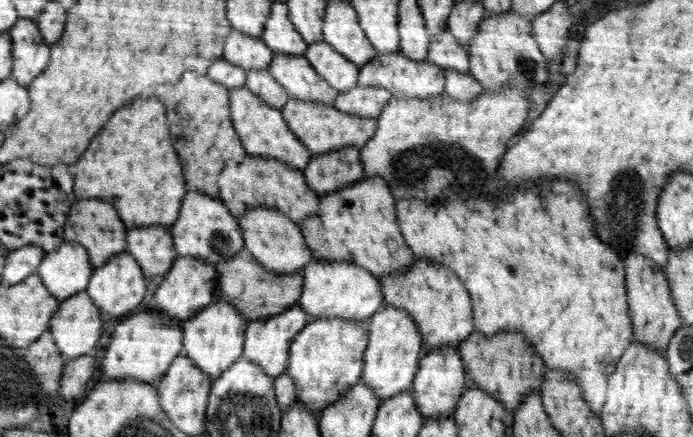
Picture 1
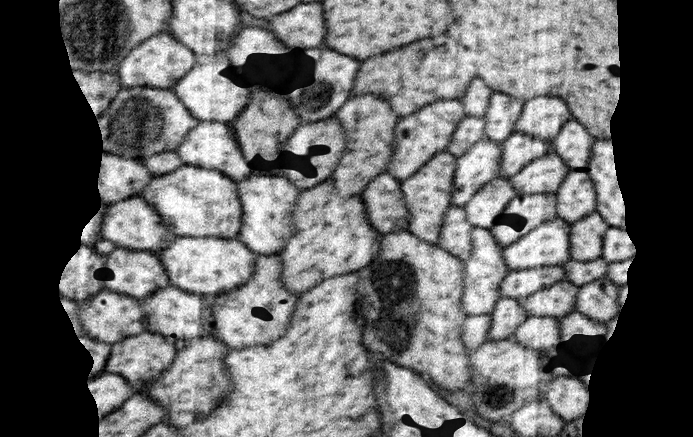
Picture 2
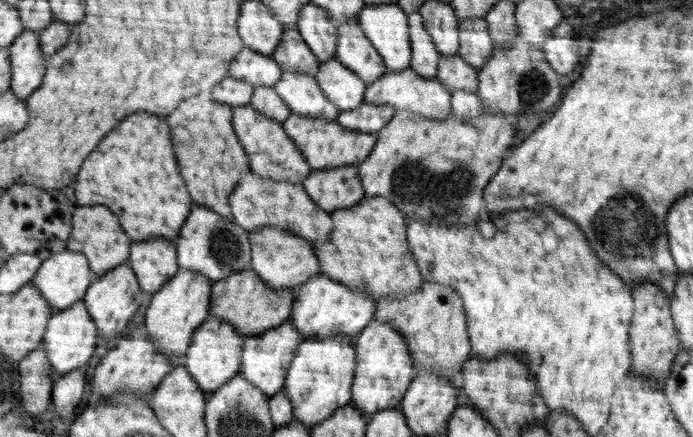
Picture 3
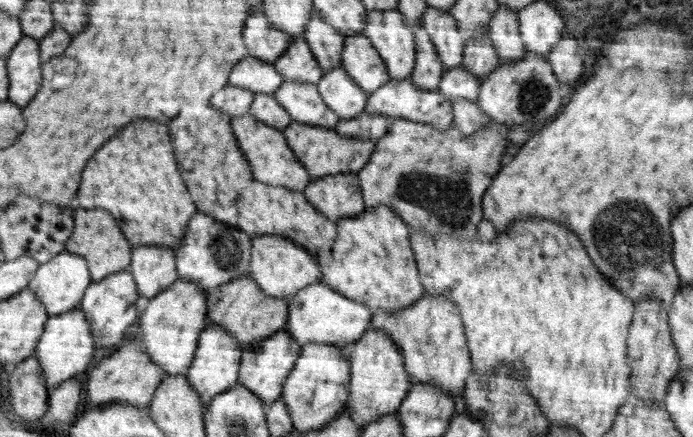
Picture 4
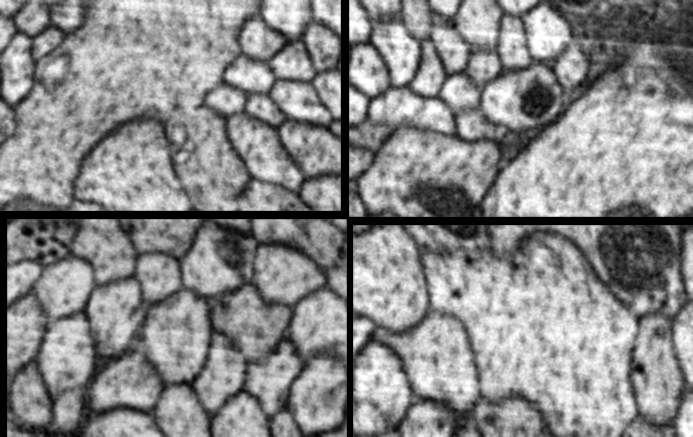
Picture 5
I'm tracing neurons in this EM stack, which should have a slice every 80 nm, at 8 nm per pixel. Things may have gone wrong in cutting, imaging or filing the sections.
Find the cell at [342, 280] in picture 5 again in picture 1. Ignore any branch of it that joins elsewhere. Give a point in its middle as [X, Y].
[359, 224]

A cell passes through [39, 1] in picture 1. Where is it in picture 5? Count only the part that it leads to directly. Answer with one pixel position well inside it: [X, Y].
[34, 19]

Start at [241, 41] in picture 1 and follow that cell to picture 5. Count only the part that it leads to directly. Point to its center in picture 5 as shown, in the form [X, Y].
[254, 78]

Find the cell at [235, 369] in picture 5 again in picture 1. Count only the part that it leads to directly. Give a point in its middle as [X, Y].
[214, 340]

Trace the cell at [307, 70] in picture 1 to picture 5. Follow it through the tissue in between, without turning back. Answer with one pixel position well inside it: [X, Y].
[299, 101]

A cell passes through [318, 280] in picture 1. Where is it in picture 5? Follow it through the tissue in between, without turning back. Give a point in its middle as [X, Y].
[323, 322]

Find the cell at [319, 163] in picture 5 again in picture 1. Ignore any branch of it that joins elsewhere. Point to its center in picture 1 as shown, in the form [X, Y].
[325, 129]

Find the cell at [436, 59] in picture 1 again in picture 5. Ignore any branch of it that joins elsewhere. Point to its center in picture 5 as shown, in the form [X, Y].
[459, 94]

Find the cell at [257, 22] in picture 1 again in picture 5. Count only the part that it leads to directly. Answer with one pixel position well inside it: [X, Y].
[260, 43]

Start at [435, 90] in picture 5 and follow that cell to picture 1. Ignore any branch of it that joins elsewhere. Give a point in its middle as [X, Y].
[414, 41]

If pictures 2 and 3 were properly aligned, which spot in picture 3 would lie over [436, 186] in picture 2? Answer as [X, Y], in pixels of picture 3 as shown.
[318, 128]

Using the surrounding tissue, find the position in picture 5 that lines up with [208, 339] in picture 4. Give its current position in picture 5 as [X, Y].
[215, 339]

